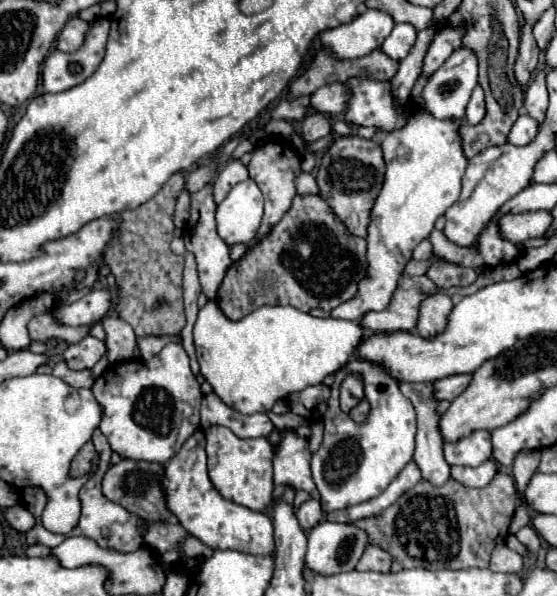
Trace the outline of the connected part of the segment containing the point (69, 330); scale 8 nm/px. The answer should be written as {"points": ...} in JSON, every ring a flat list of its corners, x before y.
{"points":[[44,313,32,317,28,323,30,339,32,341,46,341,46,339,64,339,68,343,76,343,88,335,88,327,70,327,56,321,56,313]]}

